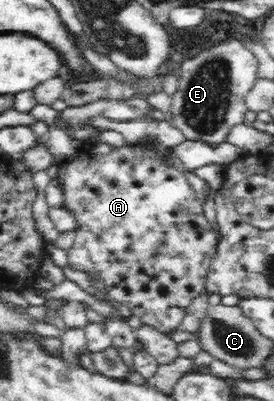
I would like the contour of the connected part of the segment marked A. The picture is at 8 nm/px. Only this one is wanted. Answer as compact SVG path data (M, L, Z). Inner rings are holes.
M142 142L125 145L109 145L104 143L87 144L81 148L71 161L65 161L59 164L58 180L62 185L64 192L63 206L71 210L77 216L76 239L70 249L68 249L68 263L71 268L76 270L97 270L103 276L103 283L99 285L98 290L107 295L109 299L119 301L128 306L132 313L141 318L143 324L155 326L162 333L171 333L178 329L186 315L187 307L201 293L205 292L205 275L207 274L210 263L218 252L219 230L215 223L211 223L202 210L201 203L195 196L195 191L183 171L177 170L173 164L157 155L157 149L154 146L147 148Z

